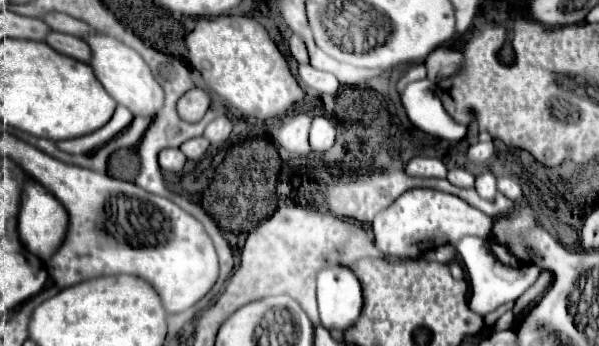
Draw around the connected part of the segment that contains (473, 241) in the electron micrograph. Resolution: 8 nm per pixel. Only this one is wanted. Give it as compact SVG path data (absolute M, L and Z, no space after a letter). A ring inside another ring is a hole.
M465 236L457 242L457 254L459 254L467 274L469 274L469 282L471 282L471 298L469 298L469 308L473 312L484 317L505 302L511 302L515 298L519 298L529 286L533 286L533 282L539 276L539 270L535 264L529 266L519 266L519 268L509 268L503 266L495 254L489 248L489 242L483 238L475 238L475 236ZM501 300L501 302L499 302Z

